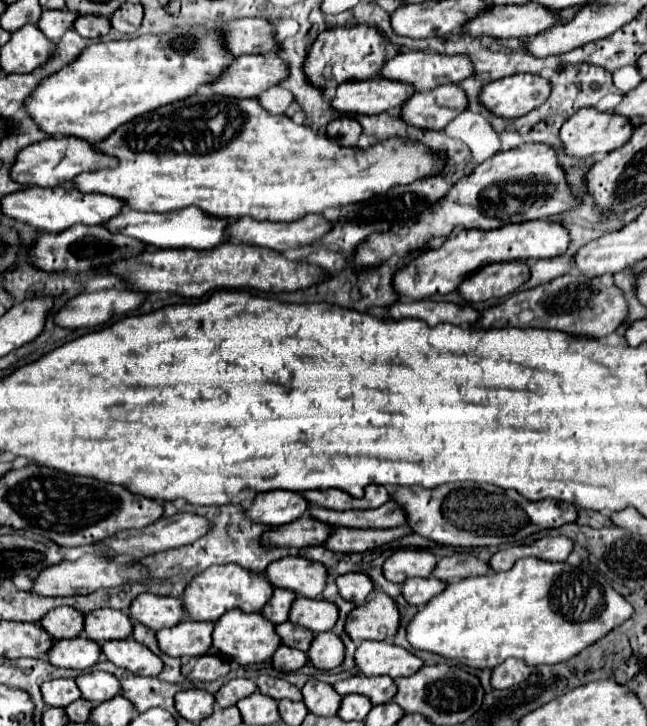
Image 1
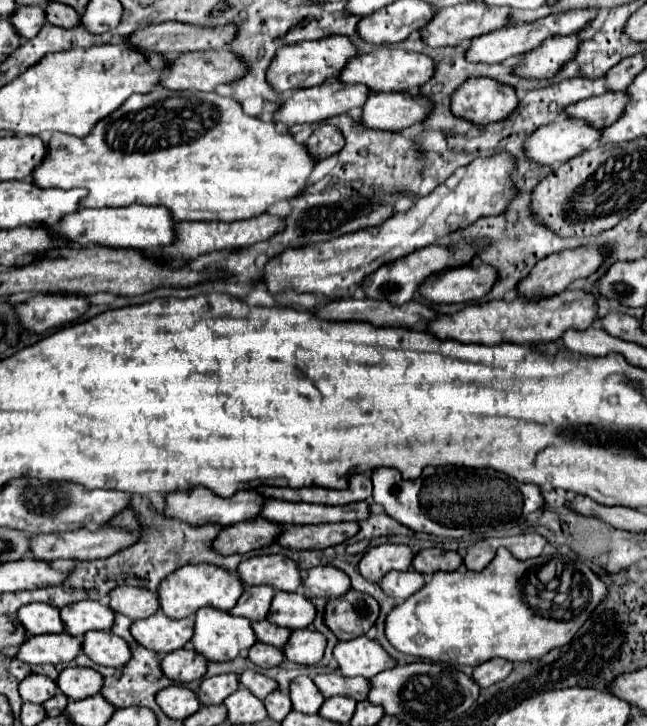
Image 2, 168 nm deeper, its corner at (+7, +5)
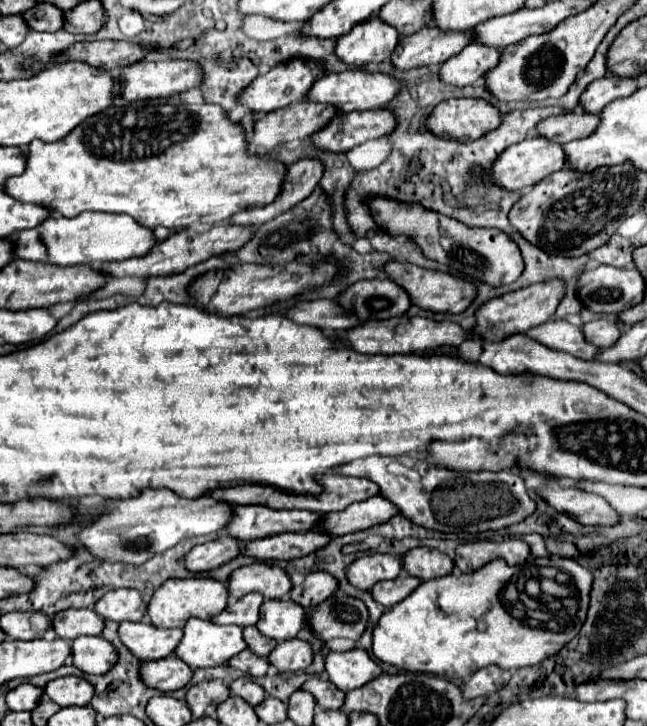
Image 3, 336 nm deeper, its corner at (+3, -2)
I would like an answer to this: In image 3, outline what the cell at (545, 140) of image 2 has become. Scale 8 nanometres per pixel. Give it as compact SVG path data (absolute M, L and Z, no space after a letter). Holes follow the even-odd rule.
M524 139L516 145L510 145L506 151L502 151L494 163L488 169L472 169L474 179L482 179L490 185L496 185L502 191L522 191L524 187L530 187L538 183L538 179L544 179L546 175L562 169L562 147L554 147L552 143L546 143L546 139Z

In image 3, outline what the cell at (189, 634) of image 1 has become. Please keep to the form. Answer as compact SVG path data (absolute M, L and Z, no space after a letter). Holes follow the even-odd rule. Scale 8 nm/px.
M122 621L118 627L118 637L140 661L154 661L168 657L174 651L178 639L182 639L182 629L160 629L148 621Z

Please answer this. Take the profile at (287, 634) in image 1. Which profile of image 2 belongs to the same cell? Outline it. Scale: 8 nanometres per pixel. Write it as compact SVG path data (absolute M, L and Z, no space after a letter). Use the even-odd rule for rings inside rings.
M268 620L252 622L252 628L254 628L254 632L256 632L256 636L258 636L260 642L264 642L264 644L272 644L272 646L278 646L278 648L282 648L282 646L288 642L290 634L292 634L290 628L276 626L276 624L268 622Z

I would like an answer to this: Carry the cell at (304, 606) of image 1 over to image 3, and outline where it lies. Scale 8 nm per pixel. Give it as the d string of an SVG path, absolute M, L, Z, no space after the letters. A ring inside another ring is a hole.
M270 599L260 605L260 619L256 623L264 637L284 641L298 635L304 623L304 609L290 599Z

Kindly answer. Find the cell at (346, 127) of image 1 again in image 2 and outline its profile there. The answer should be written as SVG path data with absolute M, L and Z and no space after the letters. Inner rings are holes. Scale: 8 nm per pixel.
M320 124L314 128L310 138L306 140L306 148L318 158L324 160L326 156L338 154L346 140L342 138L342 132L332 124Z

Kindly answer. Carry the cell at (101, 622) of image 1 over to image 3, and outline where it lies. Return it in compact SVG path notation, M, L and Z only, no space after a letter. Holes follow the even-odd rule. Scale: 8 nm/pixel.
M66 609L54 615L52 631L62 639L76 639L80 635L100 635L104 621L92 609Z

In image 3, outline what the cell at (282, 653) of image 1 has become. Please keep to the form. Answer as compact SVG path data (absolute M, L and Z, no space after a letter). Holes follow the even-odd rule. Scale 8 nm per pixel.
M244 649L242 653L238 653L238 655L234 655L230 661L228 661L228 665L230 667L234 667L234 669L240 669L240 671L244 671L244 673L252 673L252 677L264 677L266 675L266 671L268 671L268 663L266 663L266 657L258 657L258 655L254 655L254 653L250 653L248 649Z

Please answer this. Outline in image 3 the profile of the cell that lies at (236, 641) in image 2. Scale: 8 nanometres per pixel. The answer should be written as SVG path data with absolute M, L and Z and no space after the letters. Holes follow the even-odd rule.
M188 619L182 631L184 635L174 655L188 663L190 669L224 665L230 657L246 649L238 625L214 625L202 619Z

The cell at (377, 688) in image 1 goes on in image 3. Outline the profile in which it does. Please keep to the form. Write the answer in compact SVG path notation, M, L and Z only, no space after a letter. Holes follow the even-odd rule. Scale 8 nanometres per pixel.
M318 677L308 679L300 689L308 691L316 699L318 707L322 707L322 709L338 709L344 699L342 691L338 691L330 681L324 681Z

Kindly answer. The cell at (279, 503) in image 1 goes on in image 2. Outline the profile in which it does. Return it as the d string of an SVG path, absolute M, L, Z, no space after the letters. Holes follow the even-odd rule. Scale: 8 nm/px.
M198 488L198 492L168 494L166 496L166 516L168 518L180 518L184 522L198 524L198 526L208 524L208 522L218 522L222 526L230 526L230 524L236 524L236 522L254 520L262 512L266 500L268 498L254 488L250 492L236 492L234 496L230 496L230 500L218 500L218 496L210 496L210 492L202 492L202 488Z

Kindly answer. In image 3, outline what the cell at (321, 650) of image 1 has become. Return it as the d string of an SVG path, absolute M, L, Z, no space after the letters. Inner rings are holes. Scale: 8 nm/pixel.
M288 639L274 647L274 651L268 655L268 663L276 667L280 673L300 671L312 663L312 655L314 653L310 643L300 639Z

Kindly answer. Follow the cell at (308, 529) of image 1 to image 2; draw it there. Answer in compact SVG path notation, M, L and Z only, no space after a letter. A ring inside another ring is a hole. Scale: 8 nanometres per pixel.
M266 518L246 520L234 526L226 526L224 532L220 532L218 540L214 542L214 550L224 556L226 554L246 554L266 544L274 544L280 534L282 534L282 526Z

